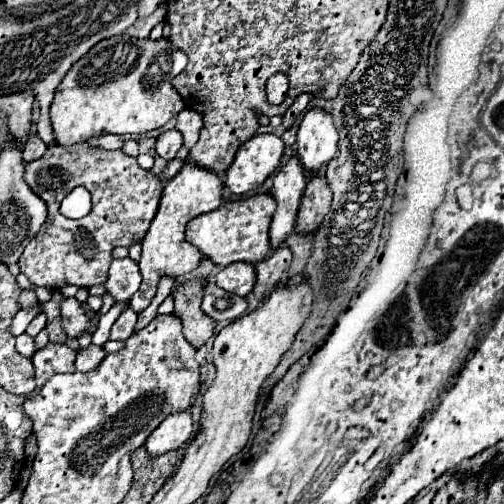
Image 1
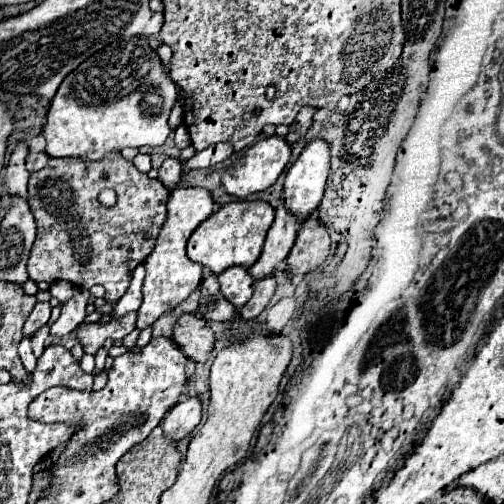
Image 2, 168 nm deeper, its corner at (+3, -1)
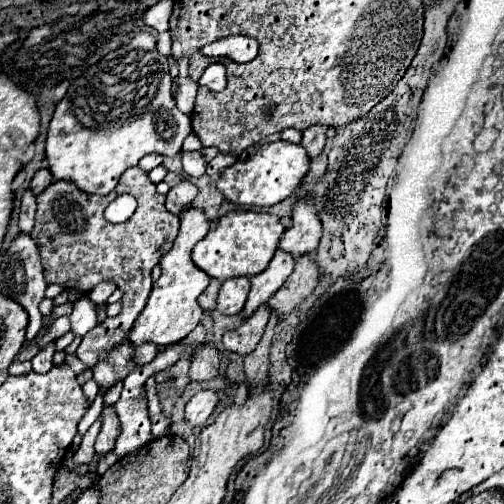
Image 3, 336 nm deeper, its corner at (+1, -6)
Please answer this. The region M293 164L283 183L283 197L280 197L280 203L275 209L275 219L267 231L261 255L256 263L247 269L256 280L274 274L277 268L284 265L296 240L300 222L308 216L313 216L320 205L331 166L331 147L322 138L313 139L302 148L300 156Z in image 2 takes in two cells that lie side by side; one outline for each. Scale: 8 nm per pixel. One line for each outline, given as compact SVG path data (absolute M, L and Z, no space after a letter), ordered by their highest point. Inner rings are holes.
M322 138L313 139L302 148L300 156L293 164L283 183L283 198L287 210L295 216L298 222L302 222L306 217L313 216L322 200L331 166L331 147Z
M280 197L279 202L261 255L256 263L247 269L256 280L270 276L277 268L282 267L296 240L300 222L287 210L283 197Z

